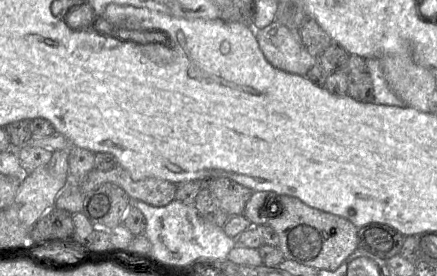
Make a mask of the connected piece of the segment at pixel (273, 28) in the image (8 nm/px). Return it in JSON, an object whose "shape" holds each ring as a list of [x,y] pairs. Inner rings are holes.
{"shape":[[[277,21],[256,30],[256,40],[265,59],[279,70],[306,76],[316,63],[303,45],[299,31],[290,30]]]}

